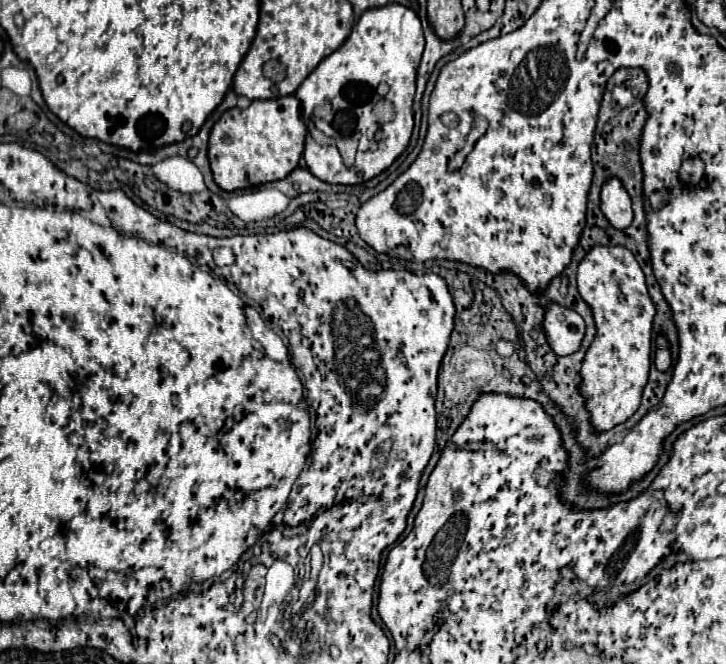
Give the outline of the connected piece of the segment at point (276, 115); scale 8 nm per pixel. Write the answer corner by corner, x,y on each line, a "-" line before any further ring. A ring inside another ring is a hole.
286,96
278,100
254,100
248,108
232,108
222,114
210,132
208,160
214,182
226,190
256,188
286,178
304,152
306,124
300,114
300,100

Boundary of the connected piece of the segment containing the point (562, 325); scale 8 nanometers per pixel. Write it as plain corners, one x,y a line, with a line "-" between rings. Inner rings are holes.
548,304
548,308
544,308
544,334
556,356
576,352
584,338
584,330
586,324
578,312
560,304

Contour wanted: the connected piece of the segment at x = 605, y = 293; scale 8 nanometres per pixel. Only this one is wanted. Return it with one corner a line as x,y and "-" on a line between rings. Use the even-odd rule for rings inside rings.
594,246
578,266
578,292
592,308
596,322
596,336
580,370
580,396
584,396
592,430
602,434
626,422
640,406
650,372
652,320
656,310
644,274
632,252
624,246

